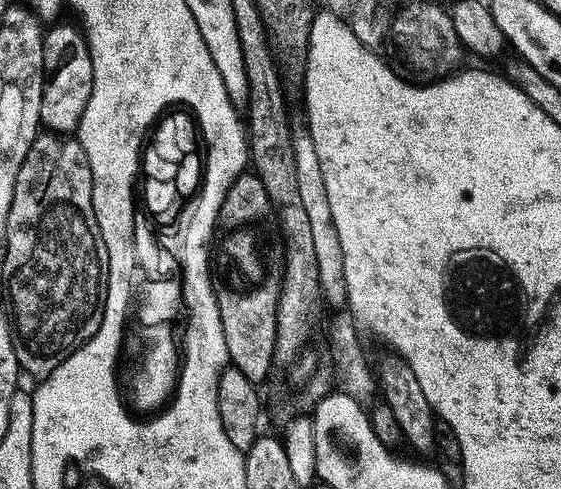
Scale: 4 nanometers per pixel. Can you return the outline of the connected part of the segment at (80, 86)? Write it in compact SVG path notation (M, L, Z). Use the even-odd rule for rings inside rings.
M54 24L45 31L42 39L46 83L42 85L40 116L42 126L59 136L70 136L77 131L80 116L92 96L92 56L79 27ZM51 29L51 30L50 30Z

